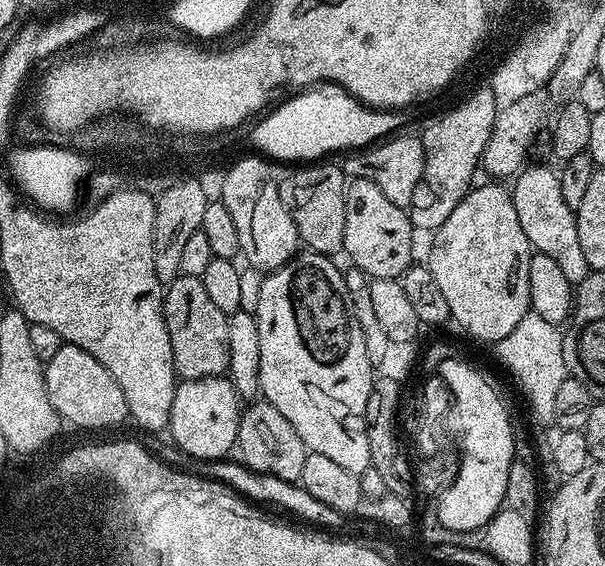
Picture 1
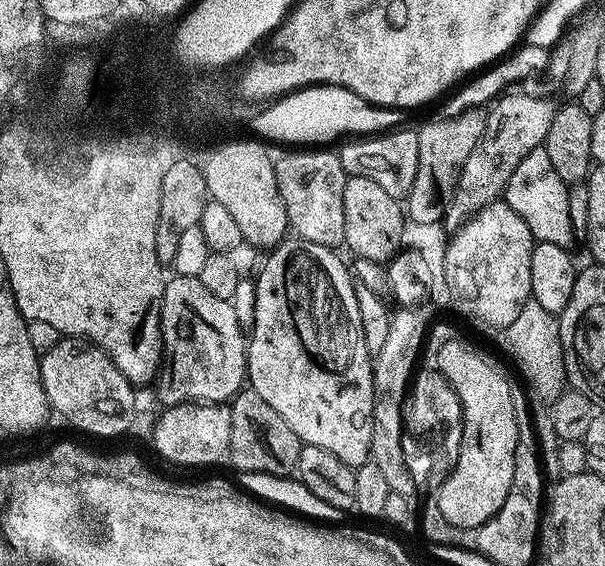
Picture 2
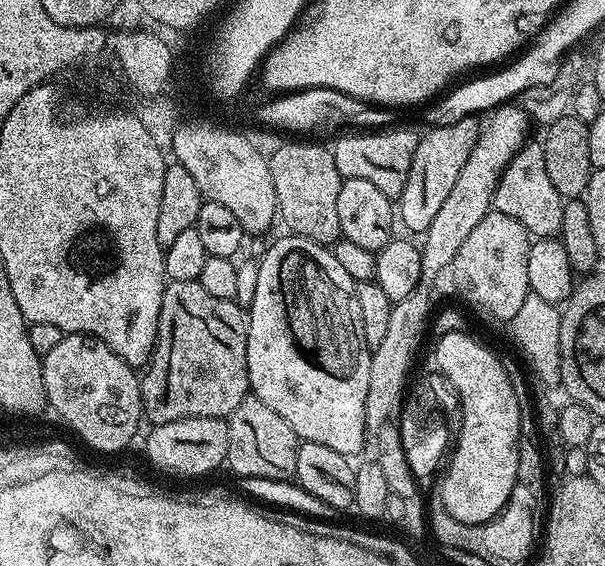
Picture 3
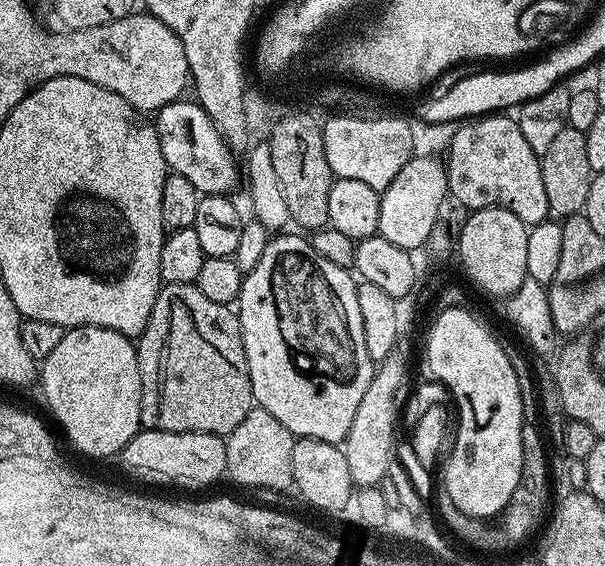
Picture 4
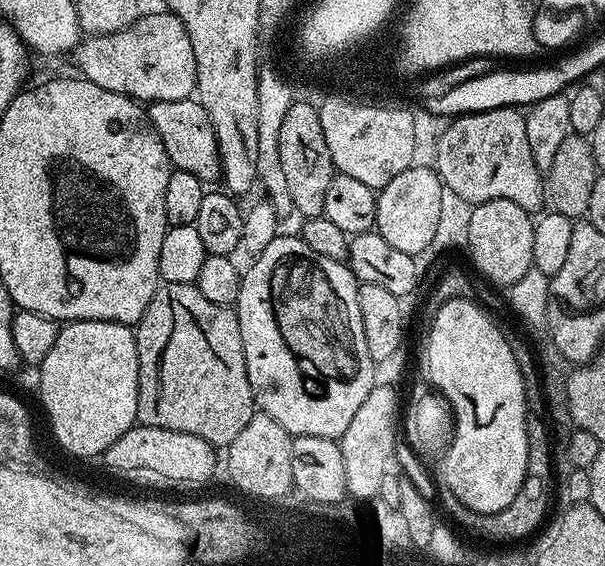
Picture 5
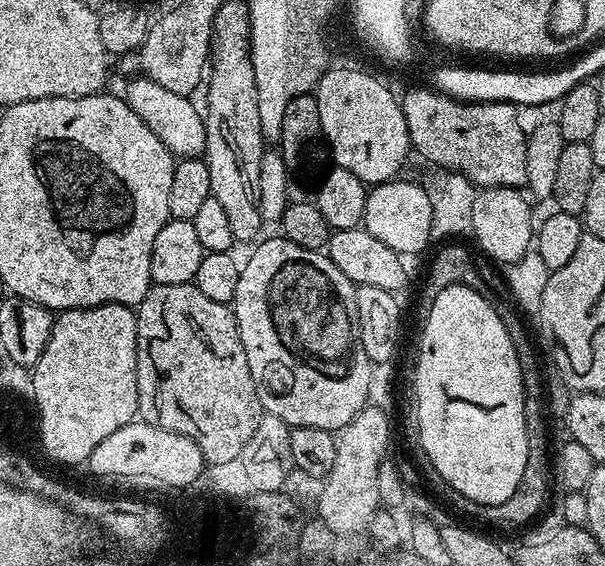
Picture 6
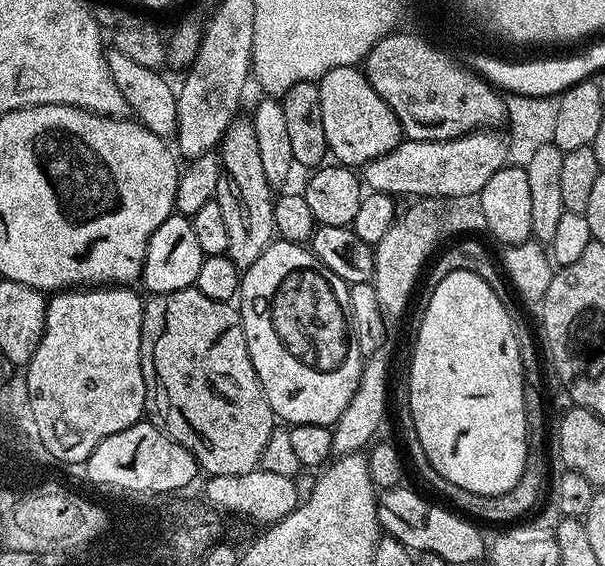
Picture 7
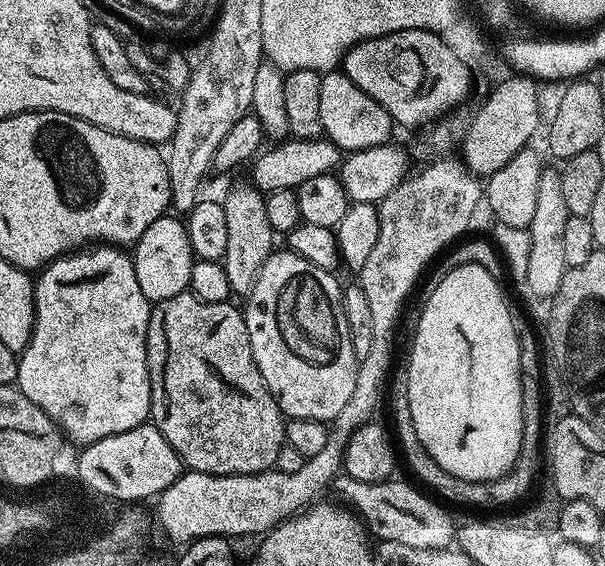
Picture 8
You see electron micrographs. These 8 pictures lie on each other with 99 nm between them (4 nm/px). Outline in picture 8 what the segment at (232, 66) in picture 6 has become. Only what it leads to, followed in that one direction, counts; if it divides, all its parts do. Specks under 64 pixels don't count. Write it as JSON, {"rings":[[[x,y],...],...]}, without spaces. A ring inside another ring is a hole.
{"rings":[[[244,182],[234,185],[222,196],[222,203],[226,210],[227,227],[226,254],[222,263],[226,270],[226,278],[230,278],[230,290],[237,297],[240,295],[240,298],[244,298],[252,291],[258,278],[258,270],[262,270],[266,258],[274,251],[274,233],[266,214],[266,196],[251,182]]]}

